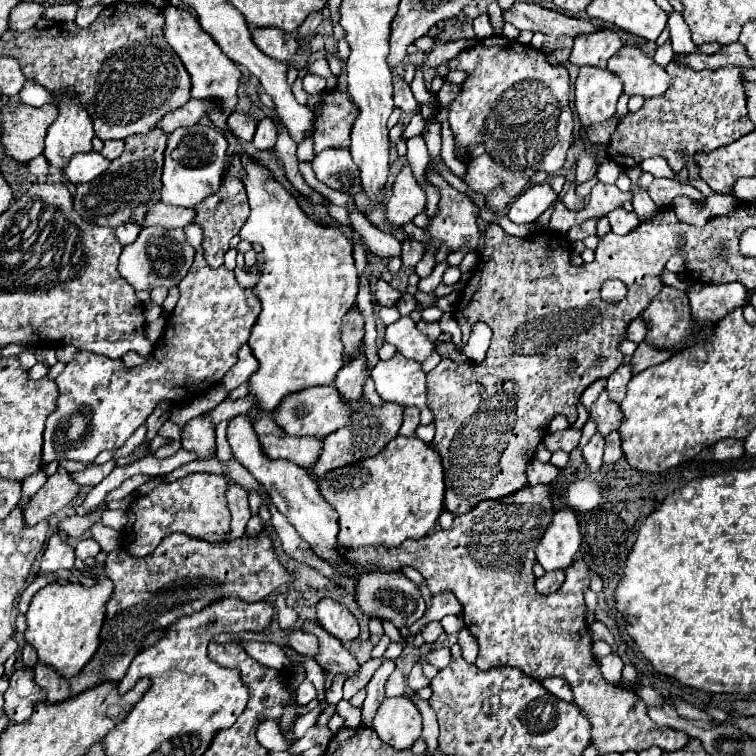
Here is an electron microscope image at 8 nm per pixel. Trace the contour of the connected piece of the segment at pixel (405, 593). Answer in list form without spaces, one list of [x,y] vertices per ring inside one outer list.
[[[370,572],[368,576],[362,574],[356,584],[356,602],[366,616],[390,620],[398,630],[412,626],[426,612],[426,602],[420,594],[420,588],[412,584],[402,572],[390,572],[390,574],[388,572]]]

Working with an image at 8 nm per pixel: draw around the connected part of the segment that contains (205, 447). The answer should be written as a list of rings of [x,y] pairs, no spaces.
[[[196,416],[182,426],[182,448],[196,452],[200,460],[214,456],[214,424],[208,416]]]

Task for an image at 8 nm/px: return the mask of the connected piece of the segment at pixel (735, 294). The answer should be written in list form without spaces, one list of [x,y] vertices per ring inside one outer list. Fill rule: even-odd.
[[[696,282],[688,290],[692,318],[696,324],[716,324],[730,310],[742,308],[750,304],[748,290],[742,284],[724,284],[724,286],[708,286]]]

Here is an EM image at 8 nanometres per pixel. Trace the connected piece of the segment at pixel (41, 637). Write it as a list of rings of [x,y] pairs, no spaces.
[[[90,572],[90,576],[96,580],[96,584],[90,588],[76,582],[48,584],[34,594],[30,610],[26,612],[26,640],[36,648],[38,658],[44,664],[50,664],[64,678],[76,676],[84,668],[84,664],[88,664],[88,660],[96,654],[96,648],[100,644],[100,628],[106,616],[106,600],[114,592],[112,580],[96,572]]]

